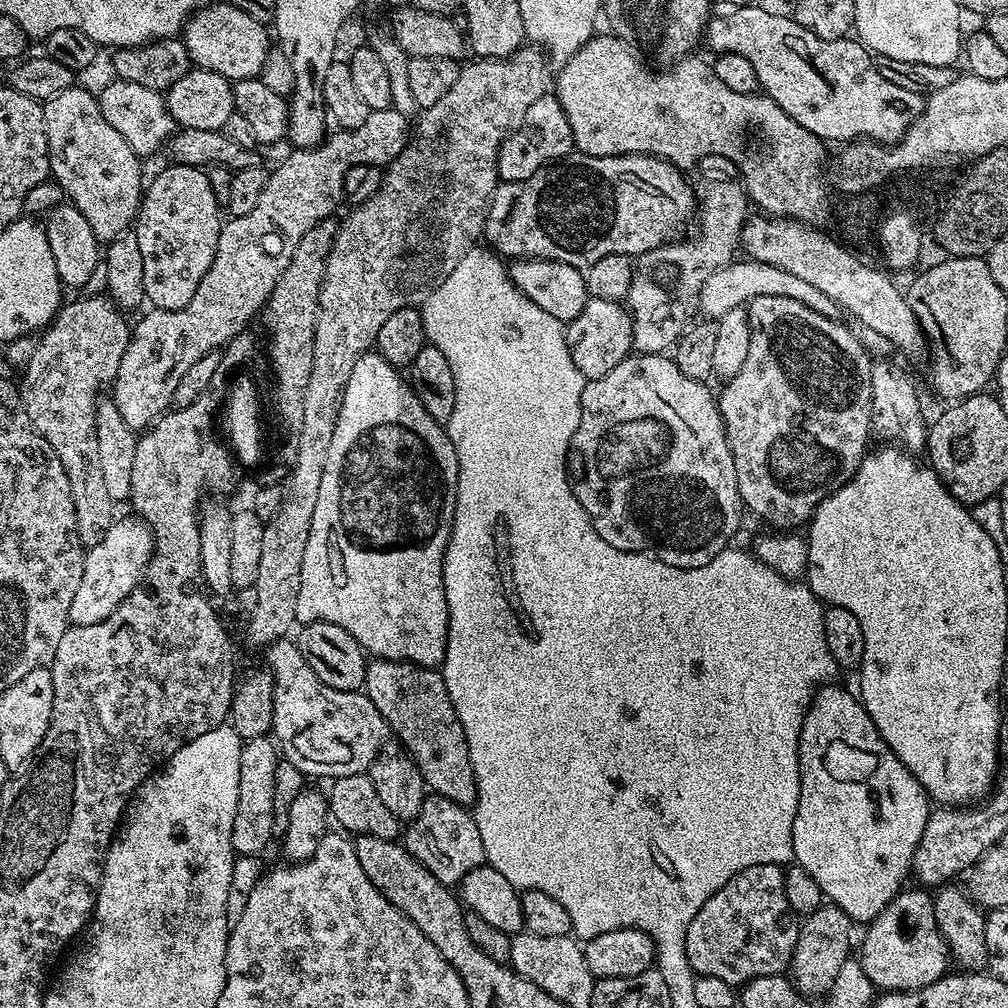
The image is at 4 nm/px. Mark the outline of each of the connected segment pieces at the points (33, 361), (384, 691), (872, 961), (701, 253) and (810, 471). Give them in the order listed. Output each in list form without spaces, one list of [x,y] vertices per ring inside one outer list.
[[[107,295],[88,296],[85,300],[72,300],[63,305],[47,325],[39,333],[40,341],[24,368],[24,377],[18,380],[22,406],[38,434],[50,442],[50,446],[58,454],[62,466],[66,470],[66,478],[70,480],[70,494],[74,498],[74,518],[78,538],[85,549],[98,546],[102,538],[106,538],[106,530],[110,530],[114,519],[114,502],[106,490],[106,482],[102,478],[102,465],[98,459],[98,434],[96,433],[96,387],[99,384],[111,385],[118,374],[118,366],[122,362],[122,354],[128,345],[130,324],[124,321],[125,313],[117,309]]]
[[[368,660],[368,669],[362,689],[364,695],[374,702],[378,714],[388,723],[389,729],[405,744],[407,755],[418,766],[425,785],[435,795],[450,798],[456,804],[472,806],[476,803],[476,778],[470,754],[466,746],[466,734],[462,730],[462,722],[458,722],[458,714],[454,710],[454,702],[450,702],[450,694],[446,694],[446,682],[436,668],[423,668],[420,664],[406,664],[399,660]]]
[[[919,887],[902,890],[883,908],[867,925],[868,933],[864,936],[864,945],[859,945],[858,959],[862,970],[866,970],[866,978],[870,978],[873,989],[881,993],[913,992],[915,988],[930,986],[930,982],[938,982],[949,971],[950,953],[942,934],[938,930],[938,922],[934,918],[933,897],[927,896]]]
[[[716,180],[699,189],[700,229],[693,240],[680,238],[675,242],[659,244],[654,250],[642,253],[635,261],[632,281],[628,283],[626,307],[632,314],[632,347],[637,353],[667,353],[689,327],[688,315],[697,307],[702,282],[706,282],[714,270],[731,264],[737,255],[739,233],[749,217],[750,201],[743,183],[735,183]]]
[[[759,296],[748,301],[746,305],[749,318],[749,326],[752,331],[750,338],[750,350],[746,353],[746,362],[742,362],[742,368],[738,374],[727,377],[725,386],[718,392],[720,417],[726,430],[728,445],[734,458],[734,470],[738,474],[738,490],[740,491],[740,503],[748,508],[756,516],[761,516],[768,526],[775,526],[780,530],[792,530],[795,524],[803,525],[811,517],[816,508],[826,499],[831,492],[837,492],[842,485],[852,478],[858,470],[869,447],[870,437],[870,409],[872,395],[870,394],[870,370],[873,361],[868,360],[868,352],[860,345],[860,340],[840,320],[831,320],[806,306],[802,302],[794,302],[794,298],[782,298],[781,296]]]

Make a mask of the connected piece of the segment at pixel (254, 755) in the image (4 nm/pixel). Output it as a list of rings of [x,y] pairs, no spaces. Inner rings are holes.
[[[254,736],[242,744],[238,774],[238,810],[234,814],[232,831],[233,853],[255,856],[274,839],[274,770],[278,763],[278,748],[268,736]]]

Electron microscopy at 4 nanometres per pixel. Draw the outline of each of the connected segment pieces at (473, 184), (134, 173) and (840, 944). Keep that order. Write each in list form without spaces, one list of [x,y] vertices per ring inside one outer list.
[[[521,46],[502,60],[476,58],[473,61],[473,64],[465,63],[461,67],[458,78],[454,78],[454,86],[450,86],[434,106],[419,113],[420,125],[417,128],[415,125],[407,148],[387,165],[375,194],[369,200],[359,201],[353,207],[356,209],[344,221],[339,221],[332,248],[328,251],[320,283],[310,382],[306,382],[306,398],[302,402],[302,426],[294,436],[296,457],[290,462],[282,481],[282,506],[264,526],[262,555],[254,585],[258,590],[258,606],[254,606],[247,617],[248,636],[261,646],[285,639],[293,631],[292,624],[297,623],[302,554],[306,554],[306,538],[310,538],[310,522],[314,522],[318,486],[322,486],[322,470],[326,470],[326,454],[330,450],[330,438],[334,438],[340,398],[358,358],[375,345],[378,330],[385,325],[390,314],[423,305],[424,299],[442,283],[446,274],[462,262],[471,248],[477,247],[484,234],[488,203],[492,201],[500,180],[496,161],[498,150],[504,139],[524,123],[526,110],[530,110],[530,106],[549,91],[550,65],[539,47]]]
[[[80,87],[62,90],[62,94],[43,101],[48,171],[51,179],[60,183],[61,190],[68,192],[67,199],[90,222],[97,240],[107,242],[133,227],[140,210],[142,160],[130,150],[126,138],[102,118],[99,99]]]
[[[831,902],[821,904],[818,911],[800,920],[800,933],[790,965],[790,979],[798,991],[820,998],[831,990],[834,978],[838,978],[838,970],[842,970],[842,966],[853,955],[852,928],[854,922],[850,914]]]

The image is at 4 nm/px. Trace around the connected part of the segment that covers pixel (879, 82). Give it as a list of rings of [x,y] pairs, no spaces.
[[[752,2],[745,3],[743,8],[732,8],[729,16],[713,15],[704,27],[703,43],[713,48],[713,53],[733,52],[742,54],[754,66],[763,95],[778,102],[798,126],[810,130],[821,142],[840,140],[851,142],[861,138],[876,141],[877,144],[894,144],[903,138],[911,124],[924,113],[925,97],[914,90],[902,90],[882,78],[876,69],[873,53],[869,52],[859,39],[845,38],[827,40],[810,34],[806,26],[798,26],[791,15],[779,16],[768,8],[755,8]]]

